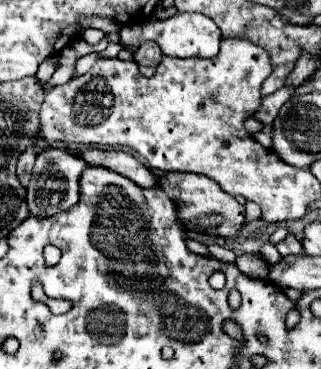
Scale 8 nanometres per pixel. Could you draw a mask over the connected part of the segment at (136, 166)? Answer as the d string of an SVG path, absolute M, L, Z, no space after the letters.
M74 150L76 156L80 156L88 166L102 166L102 168L110 168L112 172L118 172L122 176L126 176L128 180L132 180L134 184L142 186L142 188L156 188L156 176L142 166L132 154L126 152L108 152L108 150Z

